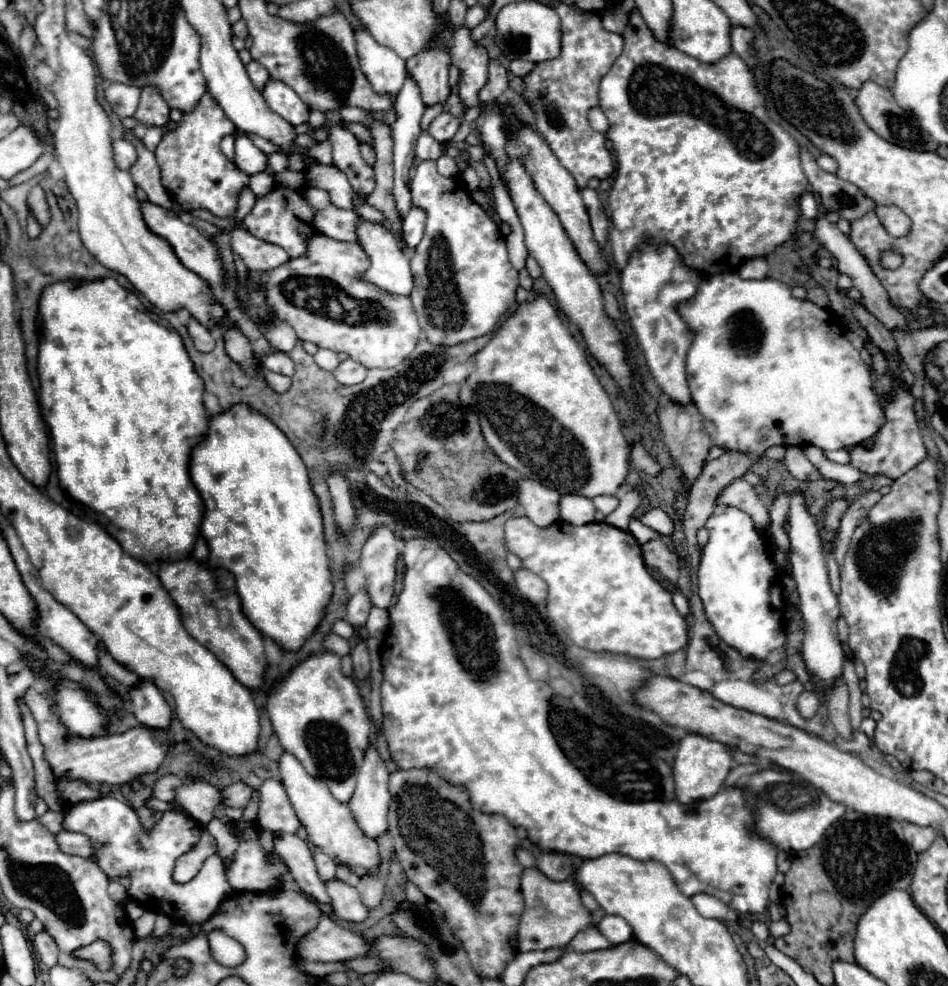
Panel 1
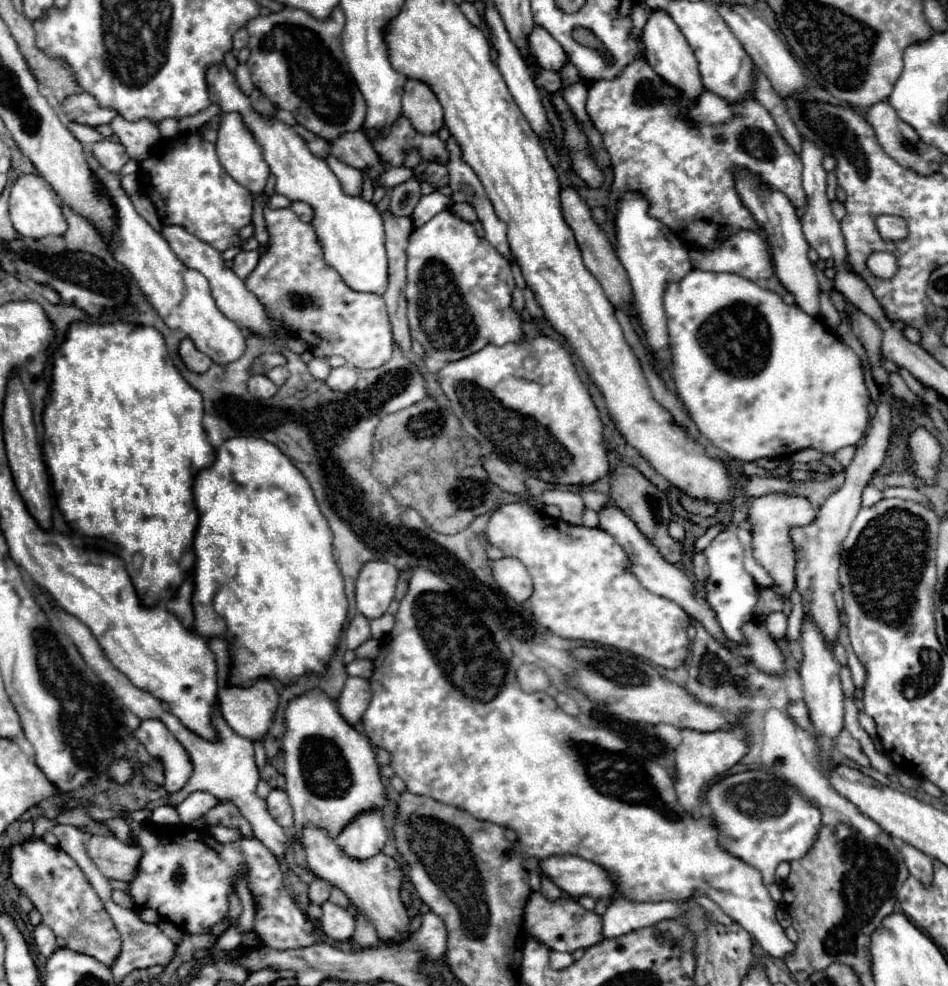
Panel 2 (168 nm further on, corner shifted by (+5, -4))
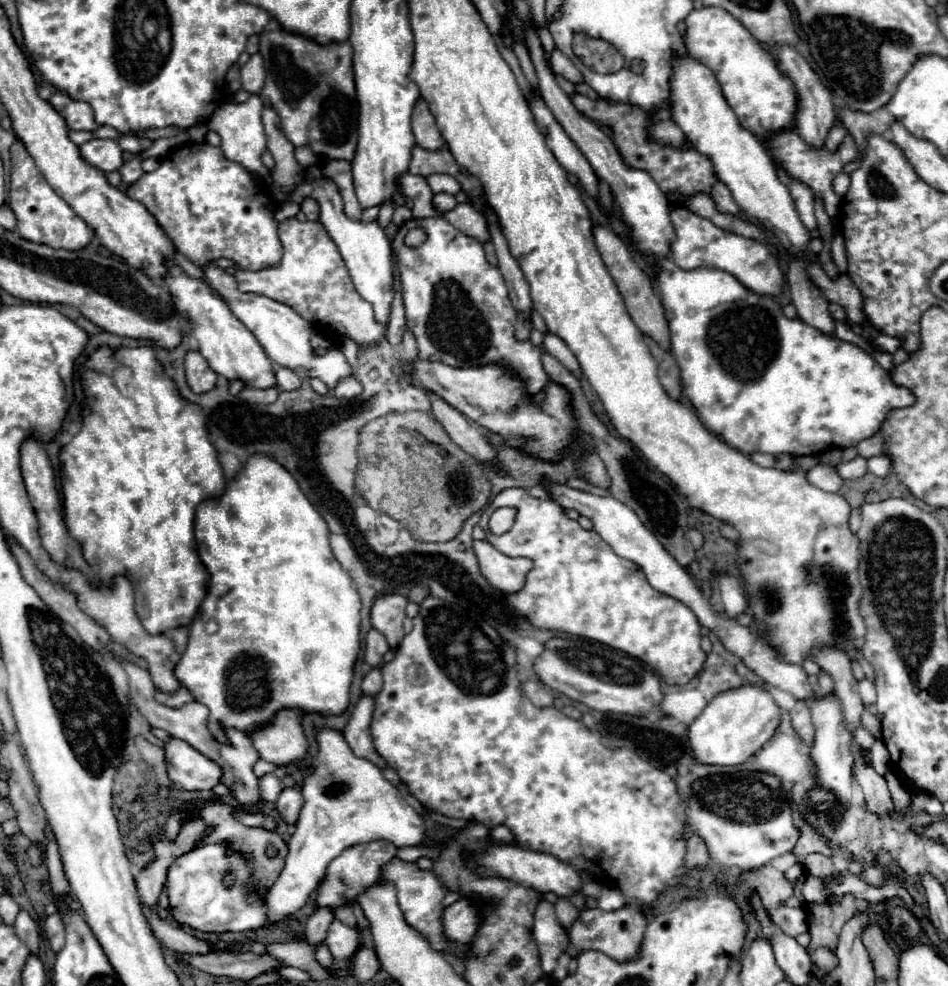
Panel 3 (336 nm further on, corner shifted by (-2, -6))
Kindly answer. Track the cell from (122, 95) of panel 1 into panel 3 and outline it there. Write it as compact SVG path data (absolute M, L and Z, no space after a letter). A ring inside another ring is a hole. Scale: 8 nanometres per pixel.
M55 92L49 98L49 104L63 116L67 128L71 130L95 130L99 124L93 118L93 110L87 102L69 98L65 92Z

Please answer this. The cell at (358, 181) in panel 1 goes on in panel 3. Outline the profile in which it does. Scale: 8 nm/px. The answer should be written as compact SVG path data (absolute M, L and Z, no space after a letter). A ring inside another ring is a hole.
M431 174L431 178L427 178L431 190L437 192L447 192L447 194L457 194L461 190L459 182L447 174Z

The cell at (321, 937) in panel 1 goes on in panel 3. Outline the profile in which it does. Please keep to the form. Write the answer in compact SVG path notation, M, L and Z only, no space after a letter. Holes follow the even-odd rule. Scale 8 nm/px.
M221 844L189 850L179 856L167 872L171 916L179 924L201 932L245 932L263 928L263 922L267 922L267 904L263 898L249 892L249 874L251 866L247 866L239 854L227 856ZM231 870L237 872L237 882L233 888L225 888L223 876Z

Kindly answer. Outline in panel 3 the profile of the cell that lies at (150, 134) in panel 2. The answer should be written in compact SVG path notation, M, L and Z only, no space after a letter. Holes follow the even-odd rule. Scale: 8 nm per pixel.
M131 160L131 162L127 162L127 164L123 164L121 168L119 168L119 174L121 174L121 188L125 190L127 186L131 186L133 182L137 182L139 178L141 178L141 174L143 174L143 168L141 168L141 160Z

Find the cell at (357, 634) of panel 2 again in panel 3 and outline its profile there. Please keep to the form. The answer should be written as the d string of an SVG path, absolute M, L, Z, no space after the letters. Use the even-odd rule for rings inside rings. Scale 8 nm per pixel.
M371 628L365 638L365 662L373 668L381 668L385 664L383 656L387 654L387 650L389 650L389 644L385 636L375 628Z

